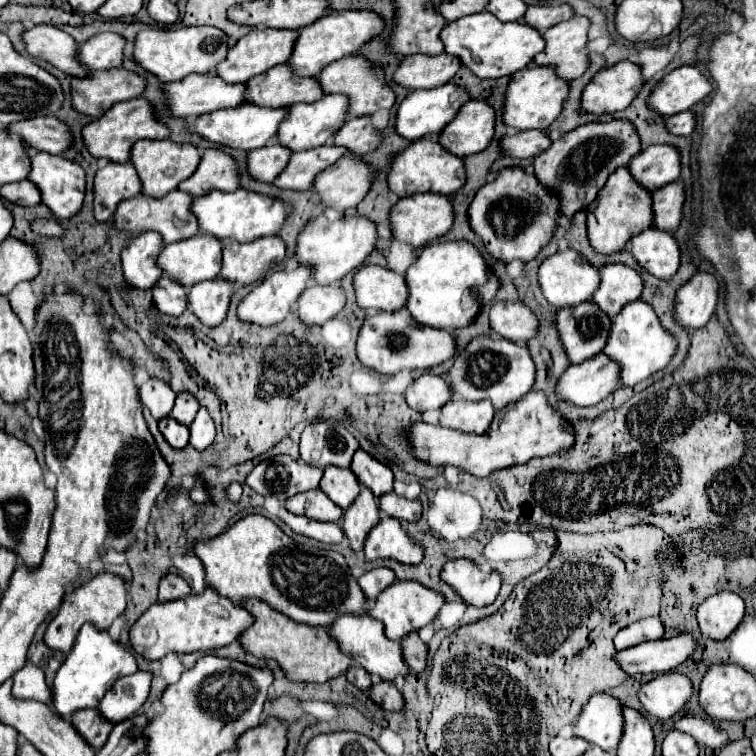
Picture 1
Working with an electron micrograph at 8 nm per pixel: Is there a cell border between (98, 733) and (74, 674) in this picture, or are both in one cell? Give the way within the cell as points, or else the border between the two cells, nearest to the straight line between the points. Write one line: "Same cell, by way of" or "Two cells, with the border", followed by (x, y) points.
Two cells, with the border (68, 720), (71, 718), (73, 714), (75, 714), (76, 711), (95, 710)

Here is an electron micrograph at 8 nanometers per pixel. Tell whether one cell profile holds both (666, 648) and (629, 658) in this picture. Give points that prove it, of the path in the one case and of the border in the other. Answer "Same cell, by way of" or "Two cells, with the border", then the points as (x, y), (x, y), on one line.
Same cell, by way of (647, 653)

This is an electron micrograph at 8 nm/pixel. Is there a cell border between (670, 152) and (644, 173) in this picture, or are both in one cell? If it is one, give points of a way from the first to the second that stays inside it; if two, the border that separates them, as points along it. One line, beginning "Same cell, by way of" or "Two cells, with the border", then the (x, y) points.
Same cell, by way of (647, 174)

